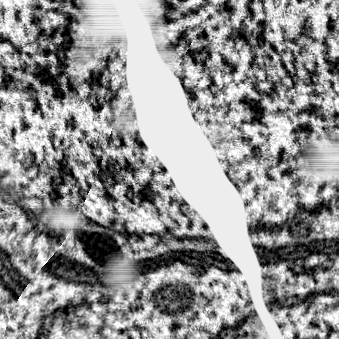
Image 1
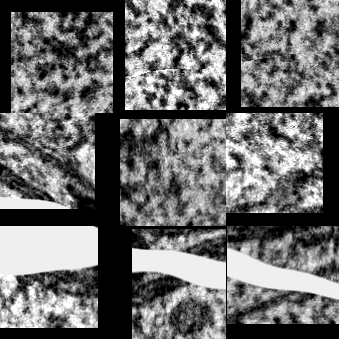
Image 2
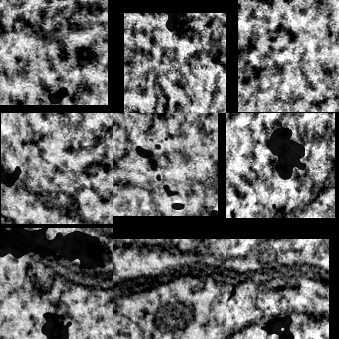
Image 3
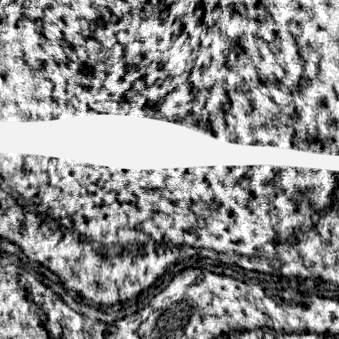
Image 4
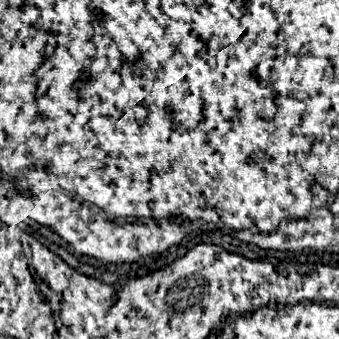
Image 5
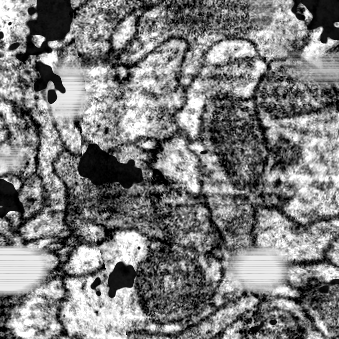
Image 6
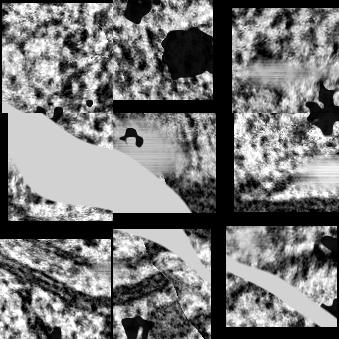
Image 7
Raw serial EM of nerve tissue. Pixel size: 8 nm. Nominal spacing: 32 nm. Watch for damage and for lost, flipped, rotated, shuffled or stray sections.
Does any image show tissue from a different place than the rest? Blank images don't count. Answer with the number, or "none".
6

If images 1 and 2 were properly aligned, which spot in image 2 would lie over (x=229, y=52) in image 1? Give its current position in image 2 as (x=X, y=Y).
(x=203, y=54)

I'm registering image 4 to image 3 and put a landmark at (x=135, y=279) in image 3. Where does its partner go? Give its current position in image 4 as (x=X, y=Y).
(x=129, y=300)

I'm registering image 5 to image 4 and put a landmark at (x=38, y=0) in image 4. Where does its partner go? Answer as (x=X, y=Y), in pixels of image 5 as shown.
(x=43, y=17)

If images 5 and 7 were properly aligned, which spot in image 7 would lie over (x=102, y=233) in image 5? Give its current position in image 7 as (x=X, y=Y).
(x=90, y=279)

